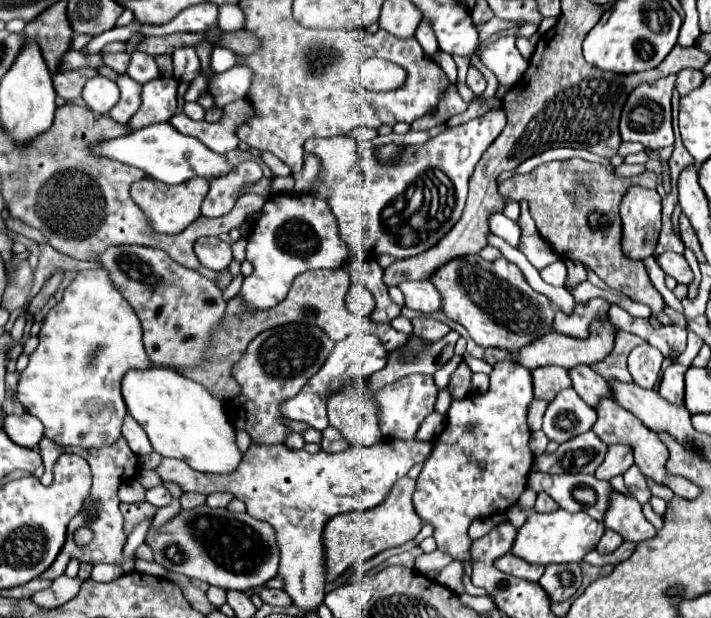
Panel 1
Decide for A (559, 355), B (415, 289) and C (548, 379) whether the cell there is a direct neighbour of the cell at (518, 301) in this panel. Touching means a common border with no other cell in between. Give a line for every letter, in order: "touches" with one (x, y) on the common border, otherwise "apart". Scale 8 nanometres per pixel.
A: touches (532, 342)
B: touches (438, 292)
C: apart

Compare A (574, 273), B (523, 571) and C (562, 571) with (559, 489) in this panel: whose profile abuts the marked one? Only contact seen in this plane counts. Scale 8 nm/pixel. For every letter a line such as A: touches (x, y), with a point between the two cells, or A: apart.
A: apart
B: apart
C: apart

